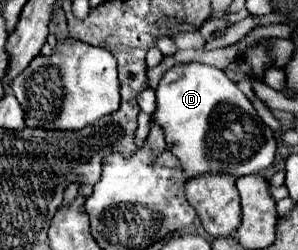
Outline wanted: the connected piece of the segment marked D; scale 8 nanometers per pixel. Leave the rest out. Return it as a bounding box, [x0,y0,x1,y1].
[153,62,277,180]

